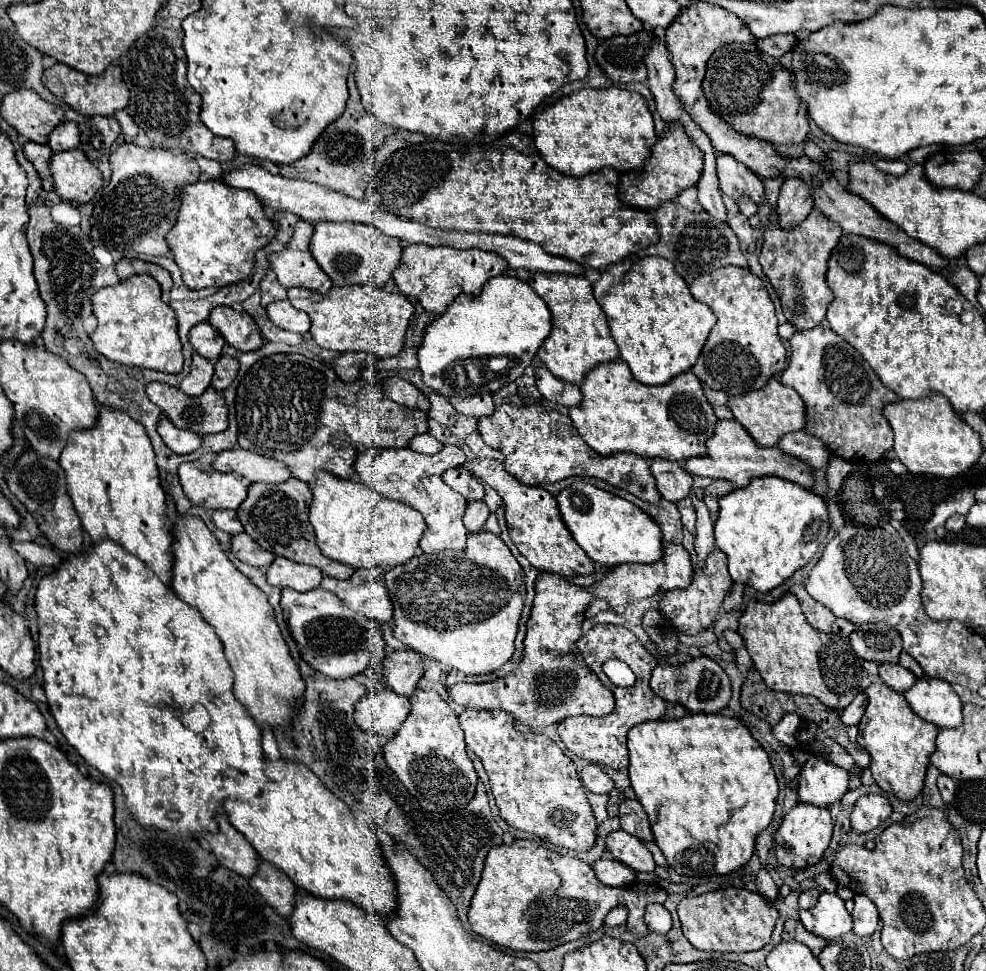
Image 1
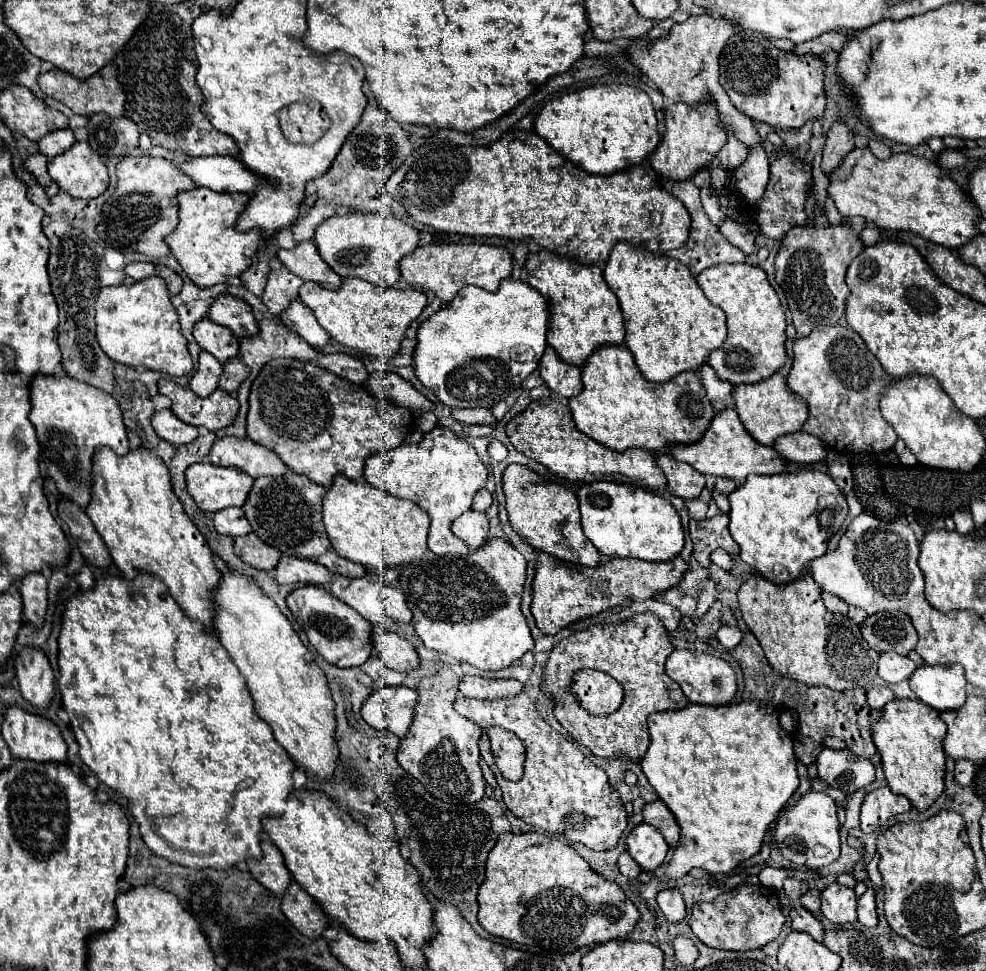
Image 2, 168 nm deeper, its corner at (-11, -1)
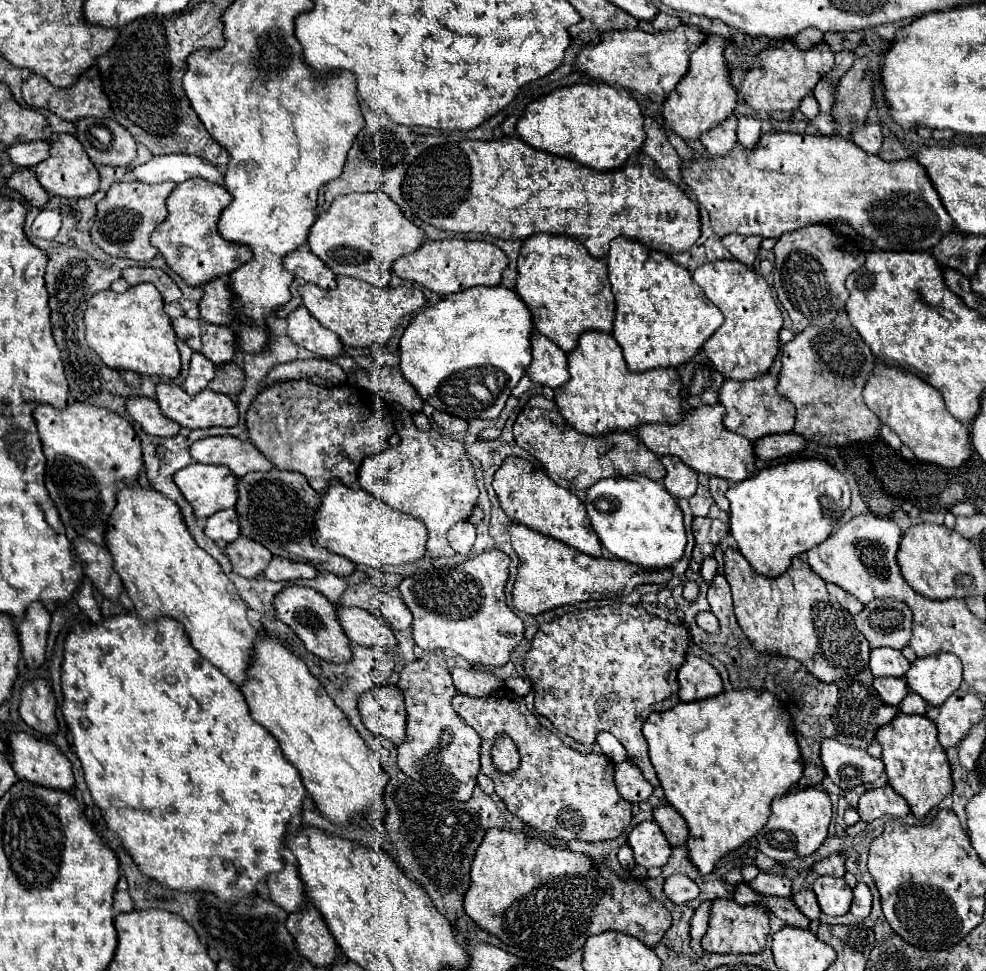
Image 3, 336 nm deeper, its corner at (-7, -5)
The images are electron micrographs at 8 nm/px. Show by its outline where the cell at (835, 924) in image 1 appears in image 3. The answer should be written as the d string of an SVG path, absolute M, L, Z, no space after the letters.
M820 876L814 886L814 894L818 896L820 910L828 916L844 916L852 904L852 890L844 882L844 878Z

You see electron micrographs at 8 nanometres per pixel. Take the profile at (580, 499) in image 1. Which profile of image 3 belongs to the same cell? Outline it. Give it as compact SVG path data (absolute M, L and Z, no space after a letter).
M636 474L628 478L606 478L586 490L584 506L602 548L616 558L644 568L670 568L682 558L686 546L682 510L662 482Z

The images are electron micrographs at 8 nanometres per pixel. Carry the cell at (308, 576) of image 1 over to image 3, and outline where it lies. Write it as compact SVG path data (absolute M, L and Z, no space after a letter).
M274 556L268 568L264 570L264 576L272 582L288 582L288 580L298 580L298 578L316 578L318 570L312 564L302 564L302 562L292 562L288 558Z

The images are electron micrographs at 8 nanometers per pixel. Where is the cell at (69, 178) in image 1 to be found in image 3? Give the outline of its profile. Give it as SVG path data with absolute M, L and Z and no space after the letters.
M60 134L52 140L52 152L48 160L40 162L36 168L38 182L44 186L44 190L50 196L66 196L66 198L80 198L80 196L92 196L100 186L100 176L88 154L84 152L82 144L76 140L76 136Z

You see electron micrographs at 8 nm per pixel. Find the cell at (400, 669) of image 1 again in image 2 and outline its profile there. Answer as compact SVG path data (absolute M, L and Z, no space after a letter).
M372 624L372 642L388 668L398 672L410 672L412 668L418 668L418 652L396 632L390 632L380 624Z

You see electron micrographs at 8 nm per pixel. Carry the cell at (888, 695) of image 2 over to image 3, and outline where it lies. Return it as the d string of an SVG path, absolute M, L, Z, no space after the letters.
M874 678L874 690L878 692L880 700L890 706L898 706L908 694L904 678Z

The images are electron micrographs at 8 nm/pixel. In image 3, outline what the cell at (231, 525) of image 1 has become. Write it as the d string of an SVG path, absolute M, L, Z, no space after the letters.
M234 508L220 510L220 512L212 514L210 518L206 518L204 532L214 542L222 542L222 544L230 544L232 540L236 540L240 536L240 526L238 526L236 510Z

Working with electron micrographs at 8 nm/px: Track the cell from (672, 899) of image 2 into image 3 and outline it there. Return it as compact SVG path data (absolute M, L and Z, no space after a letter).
M674 874L664 880L664 894L672 904L686 904L700 894L700 888L688 876Z

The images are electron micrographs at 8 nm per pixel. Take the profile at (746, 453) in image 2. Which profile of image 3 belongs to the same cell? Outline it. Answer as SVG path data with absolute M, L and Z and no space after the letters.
M724 406L712 408L694 408L692 416L684 424L650 424L650 428L640 428L640 440L658 456L678 456L686 466L694 472L726 478L730 482L742 482L748 476L754 476L756 470L756 454L754 444L736 432L730 432L724 426Z

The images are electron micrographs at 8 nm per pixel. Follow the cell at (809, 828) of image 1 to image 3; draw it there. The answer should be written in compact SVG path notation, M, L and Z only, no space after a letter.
M804 788L798 792L788 792L788 796L778 796L770 806L770 818L764 830L758 832L758 848L776 862L788 862L794 858L804 858L814 854L828 836L828 826L832 820L832 804L826 792L816 788Z

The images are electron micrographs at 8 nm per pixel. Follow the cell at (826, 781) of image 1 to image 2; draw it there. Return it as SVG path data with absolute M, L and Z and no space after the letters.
M822 748L816 760L820 780L828 782L832 788L852 794L874 782L874 766L868 758L854 756L848 750Z

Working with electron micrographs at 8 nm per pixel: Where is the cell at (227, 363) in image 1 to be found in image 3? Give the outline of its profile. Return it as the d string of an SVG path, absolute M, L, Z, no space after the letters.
M236 362L216 366L216 376L210 380L208 388L236 398L236 394L240 394L240 390L244 388L244 370Z

